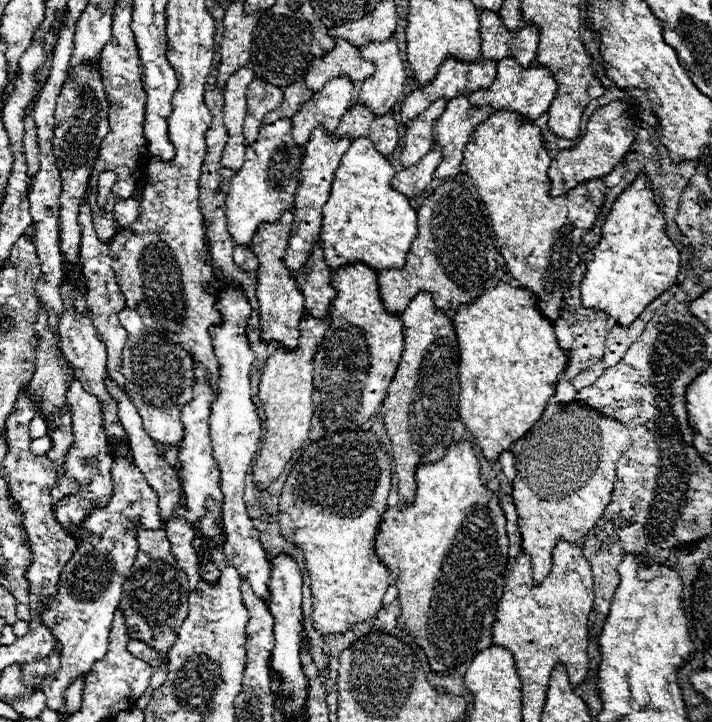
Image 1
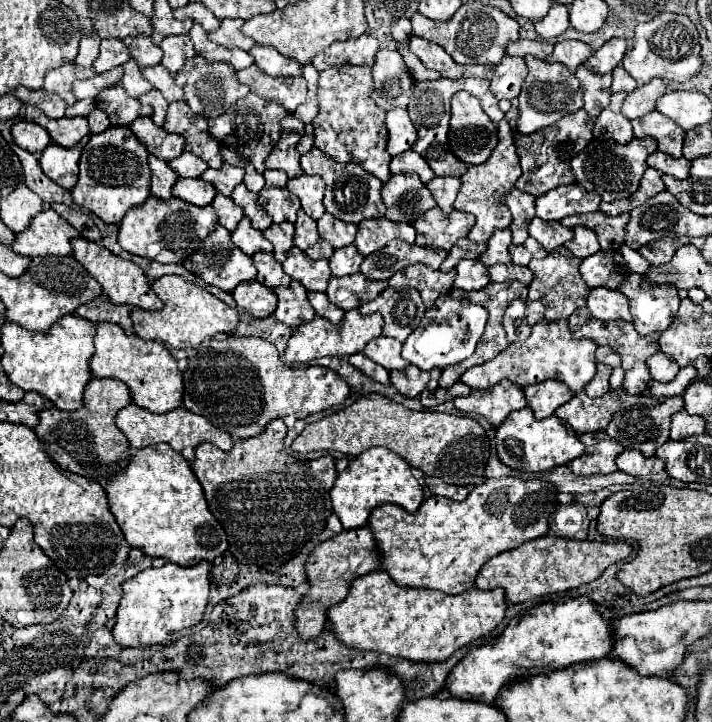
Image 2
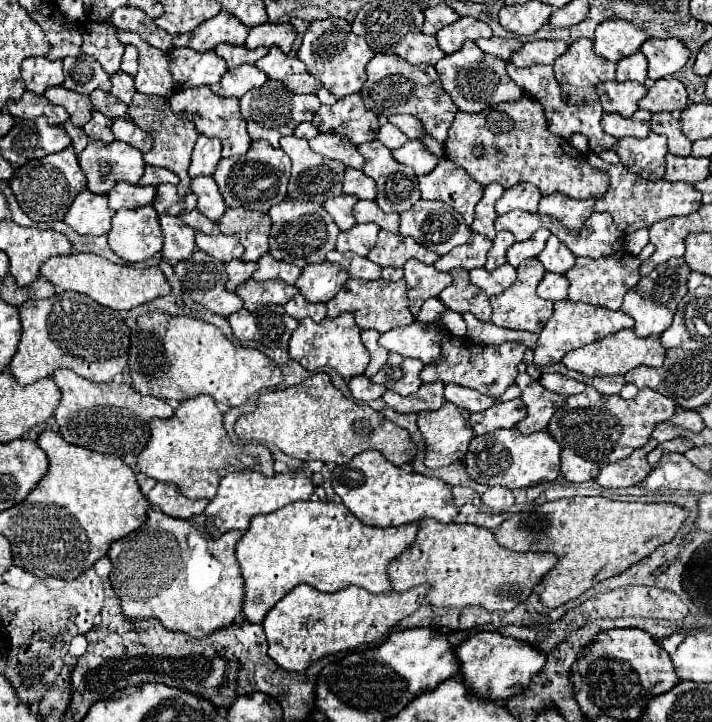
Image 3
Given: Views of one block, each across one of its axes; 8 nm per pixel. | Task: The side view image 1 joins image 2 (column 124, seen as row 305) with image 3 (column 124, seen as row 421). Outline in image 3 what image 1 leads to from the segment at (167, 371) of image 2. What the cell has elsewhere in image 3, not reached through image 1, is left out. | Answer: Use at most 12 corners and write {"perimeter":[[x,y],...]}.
{"perimeter":[[84,294],[26,300],[10,362],[22,386],[58,368],[112,382],[122,314]]}

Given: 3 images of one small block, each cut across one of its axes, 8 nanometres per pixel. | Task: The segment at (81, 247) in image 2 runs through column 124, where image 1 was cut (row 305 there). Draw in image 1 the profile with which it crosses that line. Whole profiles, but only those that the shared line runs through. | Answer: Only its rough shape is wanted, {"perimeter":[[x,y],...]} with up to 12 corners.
{"perimeter":[[294,212],[264,222],[258,256],[260,330],[296,348],[304,296],[284,264]]}

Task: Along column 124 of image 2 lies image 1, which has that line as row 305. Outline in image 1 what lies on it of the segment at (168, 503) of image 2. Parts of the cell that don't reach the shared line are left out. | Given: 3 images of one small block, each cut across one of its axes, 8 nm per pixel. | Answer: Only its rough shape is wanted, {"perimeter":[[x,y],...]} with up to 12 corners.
{"perimeter":[[506,282],[458,310],[458,412],[488,460],[536,424],[568,356]]}

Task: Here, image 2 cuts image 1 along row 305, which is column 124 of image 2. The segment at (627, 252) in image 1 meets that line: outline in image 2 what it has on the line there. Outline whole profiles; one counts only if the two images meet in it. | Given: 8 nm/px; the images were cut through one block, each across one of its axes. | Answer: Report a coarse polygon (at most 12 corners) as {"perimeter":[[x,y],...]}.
{"perimeter":[[208,562],[148,568],[124,582],[114,640],[164,644],[196,626]]}

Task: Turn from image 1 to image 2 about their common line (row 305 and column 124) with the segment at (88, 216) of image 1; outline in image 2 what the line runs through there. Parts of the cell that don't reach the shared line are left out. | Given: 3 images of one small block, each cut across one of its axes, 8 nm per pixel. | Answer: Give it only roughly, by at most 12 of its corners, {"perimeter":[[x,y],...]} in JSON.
{"perimeter":[[120,84],[102,90],[96,106],[112,126],[130,126],[152,108],[130,98]]}

